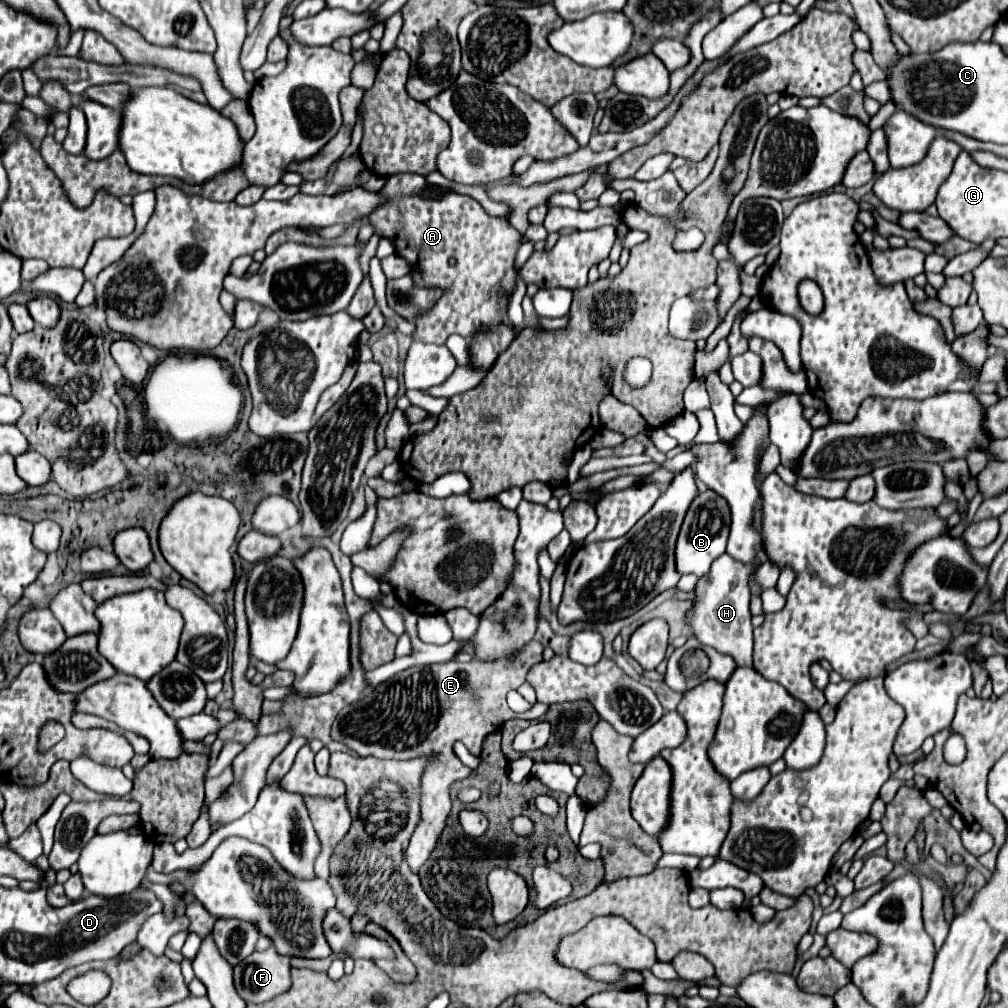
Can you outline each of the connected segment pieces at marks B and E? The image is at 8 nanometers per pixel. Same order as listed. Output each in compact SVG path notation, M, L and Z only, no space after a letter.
M704 490L700 492L682 522L678 540L676 540L676 572L678 574L696 574L698 578L706 578L710 572L712 562L726 552L726 542L730 534L730 508L728 502L718 496L714 490Z
M530 640L528 646L518 650L518 654L510 660L472 660L468 664L452 660L444 664L412 666L378 684L356 704L344 706L334 720L332 738L352 748L358 756L376 756L382 760L432 756L432 762L424 768L420 782L420 822L406 848L410 868L414 872L418 872L418 868L426 862L446 826L450 812L450 784L468 778L472 772L454 756L452 744L460 740L466 748L482 748L484 738L496 732L506 720L538 720L546 714L548 706L542 704L536 704L524 714L514 714L506 704L506 694L524 684L530 666L536 662L542 662L542 644L538 640Z

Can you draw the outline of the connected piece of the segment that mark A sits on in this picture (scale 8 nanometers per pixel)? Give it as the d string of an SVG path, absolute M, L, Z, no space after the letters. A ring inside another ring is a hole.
M394 174L388 178L382 194L388 196L388 204L380 206L374 214L370 214L370 222L378 236L392 240L396 254L408 260L412 270L422 272L422 284L424 286L438 286L444 288L444 296L436 302L436 306L422 314L416 320L416 334L414 340L426 342L426 344L444 344L450 334L460 334L466 340L472 338L472 334L480 326L488 324L500 324L506 320L506 308L508 298L516 282L514 272L514 256L518 250L520 234L510 226L504 218L492 218L484 212L484 208L470 196L464 194L446 194L442 202L426 202L424 198L418 198L418 190L426 186L424 176L414 174ZM454 258L456 264L450 266L448 260Z

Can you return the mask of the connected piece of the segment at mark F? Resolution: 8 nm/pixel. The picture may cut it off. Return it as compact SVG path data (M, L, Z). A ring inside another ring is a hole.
M272 946L264 952L254 952L246 960L242 960L234 968L234 988L240 994L240 998L248 1004L264 1004L270 1002L274 996L284 994L290 990L290 958L282 958Z

